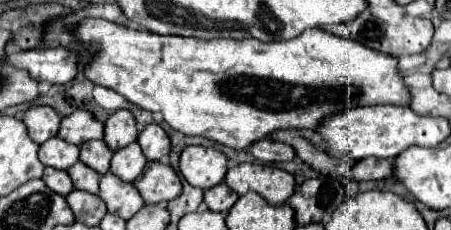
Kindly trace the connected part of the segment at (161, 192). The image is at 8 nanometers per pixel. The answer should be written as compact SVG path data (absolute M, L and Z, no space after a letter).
M158 161L146 163L146 171L134 181L134 187L140 191L146 203L170 201L182 193L182 183L176 171Z

